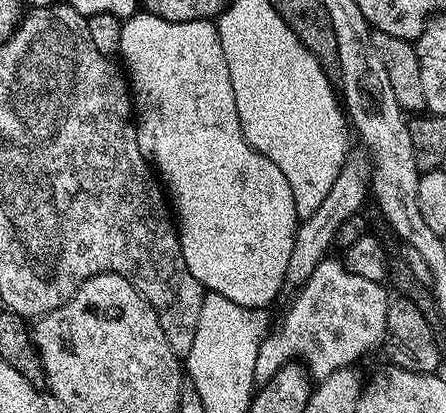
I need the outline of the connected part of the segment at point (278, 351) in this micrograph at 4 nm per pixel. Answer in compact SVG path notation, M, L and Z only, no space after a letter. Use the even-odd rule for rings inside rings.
M324 259L313 267L313 271L304 279L303 284L294 290L291 306L283 313L279 326L272 328L264 337L257 351L257 364L253 366L256 386L269 383L281 367L298 363L311 374L316 382L321 382L342 369L358 366L366 353L384 344L387 336L387 307L389 296L380 282L365 279L362 275L349 271L342 260Z

